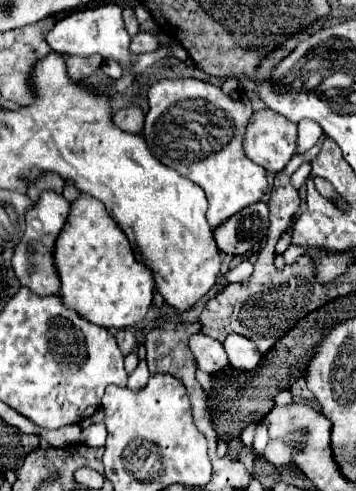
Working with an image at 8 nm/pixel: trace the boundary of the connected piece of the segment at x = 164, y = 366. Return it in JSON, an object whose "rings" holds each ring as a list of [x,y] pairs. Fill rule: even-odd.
{"rings":[[[166,324],[162,328],[154,328],[152,332],[146,334],[144,346],[146,346],[146,362],[148,362],[148,370],[150,374],[156,372],[168,372],[170,376],[176,376],[188,390],[188,396],[192,400],[192,408],[194,408],[194,422],[200,428],[200,432],[204,432],[204,436],[208,438],[208,450],[216,452],[216,442],[218,442],[218,434],[216,430],[210,426],[210,406],[206,402],[206,394],[200,388],[198,380],[196,380],[196,360],[192,358],[192,352],[188,348],[188,340],[190,336],[194,336],[196,332],[202,330],[202,324]]]}

